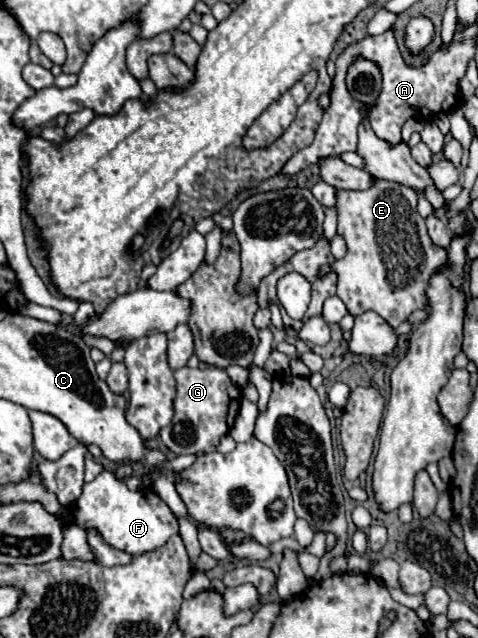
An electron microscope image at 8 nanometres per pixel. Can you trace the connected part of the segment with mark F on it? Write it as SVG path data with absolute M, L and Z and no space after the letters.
M103 472L93 482L87 484L87 490L85 490L85 518L79 518L79 520L81 520L81 528L85 528L85 530L97 530L105 544L109 544L109 546L113 546L117 550L129 552L133 556L139 556L139 554L157 550L173 534L179 534L179 524L177 524L175 514L169 510L169 506L151 488L141 488L137 492L131 492L125 486L123 480L117 480L115 478L113 472Z

